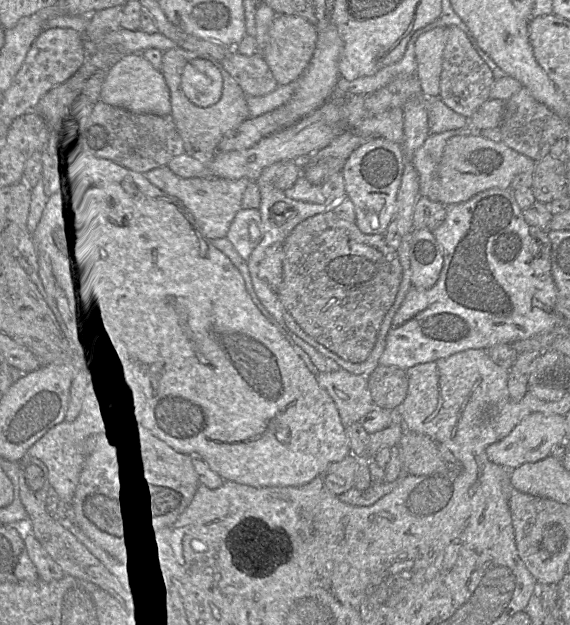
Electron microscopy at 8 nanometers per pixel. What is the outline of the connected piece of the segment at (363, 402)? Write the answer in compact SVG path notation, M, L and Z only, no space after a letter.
M339 369L329 373L319 372L317 381L334 401L346 429L375 408L367 376Z

